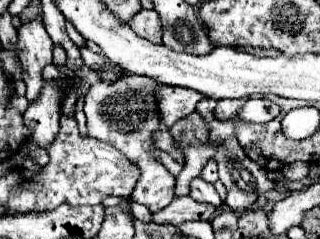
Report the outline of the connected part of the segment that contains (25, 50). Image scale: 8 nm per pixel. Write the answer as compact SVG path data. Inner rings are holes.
M34 19L30 23L24 23L18 29L16 53L22 63L22 79L28 87L26 99L30 103L38 99L38 95L44 87L42 67L52 63L52 49L54 49L54 43L42 25L42 19Z

